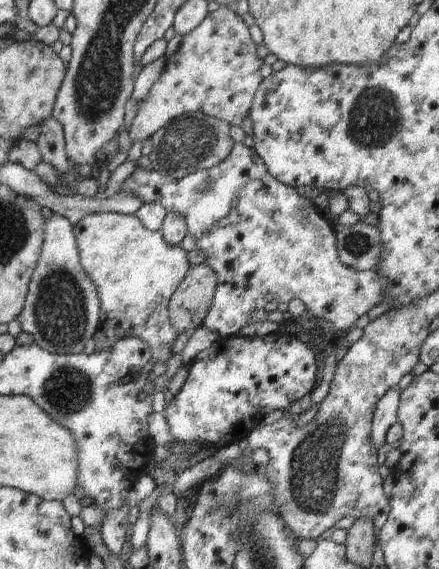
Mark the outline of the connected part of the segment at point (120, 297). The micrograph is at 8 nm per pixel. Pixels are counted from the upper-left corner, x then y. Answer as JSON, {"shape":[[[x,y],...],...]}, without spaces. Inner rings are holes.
{"shape":[[[98,212],[85,215],[73,226],[82,269],[88,279],[93,281],[100,302],[99,324],[93,335],[95,349],[100,351],[111,348],[119,339],[132,336],[144,340],[151,347],[154,363],[167,362],[171,354],[174,354],[172,347],[178,337],[169,320],[169,299],[190,269],[188,253],[180,245],[168,245],[161,231],[146,229],[134,214]]]}

